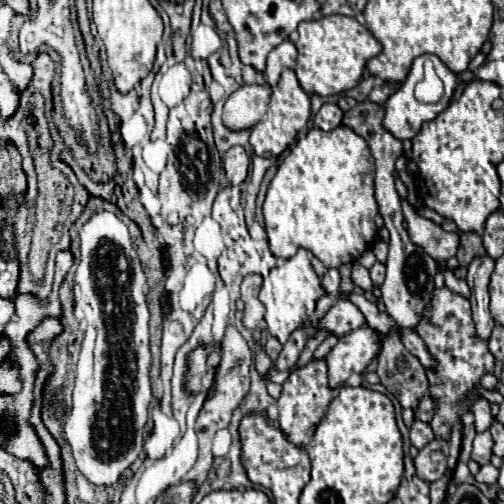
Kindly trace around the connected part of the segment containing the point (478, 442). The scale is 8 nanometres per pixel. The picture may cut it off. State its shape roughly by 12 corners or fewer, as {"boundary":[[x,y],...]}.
{"boundary":[[479,432],[473,442],[471,458],[487,464],[491,458],[491,432]]}

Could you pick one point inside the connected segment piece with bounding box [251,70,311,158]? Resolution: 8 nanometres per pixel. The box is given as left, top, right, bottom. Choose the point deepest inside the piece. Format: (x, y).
(289, 109)

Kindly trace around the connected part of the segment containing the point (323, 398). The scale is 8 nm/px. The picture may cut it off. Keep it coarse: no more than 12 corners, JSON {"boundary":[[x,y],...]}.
{"boundary":[[325,358],[291,368],[279,428],[307,446],[339,388]]}

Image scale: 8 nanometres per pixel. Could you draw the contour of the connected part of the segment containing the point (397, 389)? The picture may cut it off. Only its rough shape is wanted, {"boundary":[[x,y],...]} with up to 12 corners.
{"boundary":[[385,336],[377,376],[403,408],[429,390],[425,368]]}

